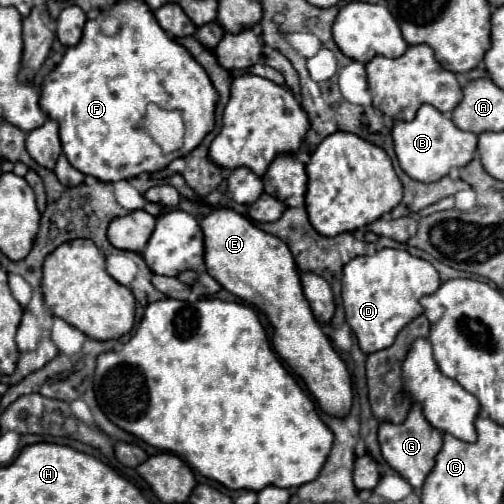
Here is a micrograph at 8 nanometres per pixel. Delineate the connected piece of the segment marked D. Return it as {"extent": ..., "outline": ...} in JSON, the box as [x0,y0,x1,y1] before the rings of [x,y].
{"extent":[343,249,439,355],"outline":[[[381,249],[373,257],[361,255],[351,259],[343,269],[343,305],[349,327],[365,355],[391,347],[397,333],[423,313],[419,299],[439,289],[435,267],[403,249]]]}

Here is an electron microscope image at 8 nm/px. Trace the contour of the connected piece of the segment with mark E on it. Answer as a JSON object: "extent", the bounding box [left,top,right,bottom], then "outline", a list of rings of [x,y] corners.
{"extent":[199,207,353,415],"outline":[[[217,207],[215,211],[207,213],[199,225],[203,231],[203,261],[207,273],[223,289],[269,317],[271,325],[275,327],[275,351],[297,375],[303,377],[323,411],[331,415],[345,415],[353,397],[347,365],[315,321],[287,245],[279,241],[279,237],[261,231],[255,223],[229,207]]]}

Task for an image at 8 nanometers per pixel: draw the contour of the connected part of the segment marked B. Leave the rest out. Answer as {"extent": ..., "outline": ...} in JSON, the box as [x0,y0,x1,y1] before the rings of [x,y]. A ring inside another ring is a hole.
{"extent":[391,105,479,183],"outline":[[[421,105],[413,121],[397,121],[391,135],[401,169],[411,179],[423,183],[439,181],[439,177],[445,177],[451,167],[465,167],[473,159],[479,141],[475,133],[457,129],[451,117],[437,111],[433,105]]]}

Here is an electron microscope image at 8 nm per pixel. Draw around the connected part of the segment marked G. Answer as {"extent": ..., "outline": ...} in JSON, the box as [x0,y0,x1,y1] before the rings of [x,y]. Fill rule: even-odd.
{"extent":[379,403,443,489],"outline":[[[415,403],[409,411],[409,415],[405,417],[403,423],[395,425],[391,421],[385,421],[379,425],[379,443],[381,443],[381,455],[383,459],[403,477],[407,479],[415,489],[419,489],[425,481],[425,477],[429,475],[429,471],[435,465],[435,455],[441,449],[443,443],[443,433],[439,429],[435,429],[425,417],[421,407]]]}

